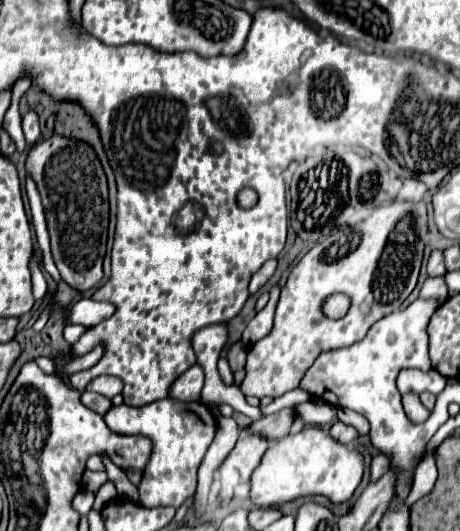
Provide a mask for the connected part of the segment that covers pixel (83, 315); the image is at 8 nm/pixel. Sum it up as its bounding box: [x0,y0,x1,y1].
[68,299,116,327]

